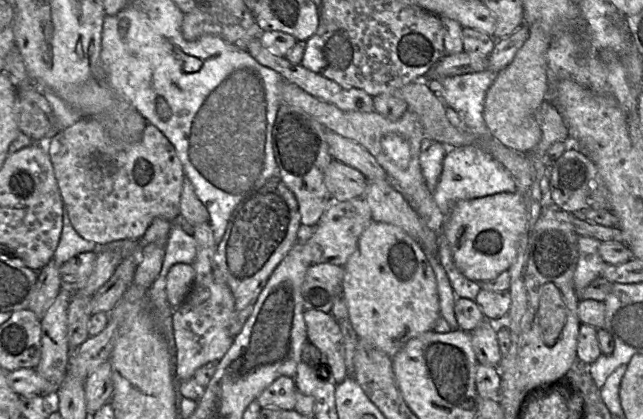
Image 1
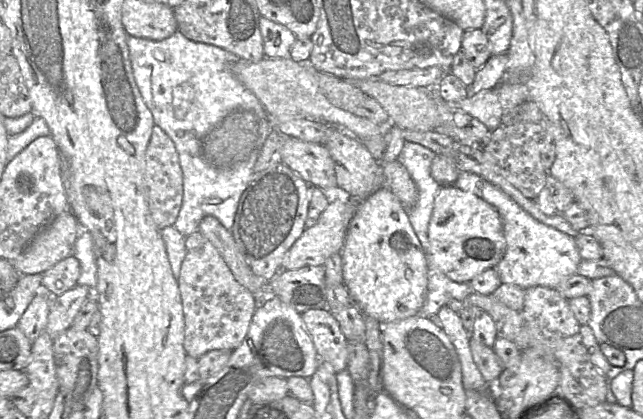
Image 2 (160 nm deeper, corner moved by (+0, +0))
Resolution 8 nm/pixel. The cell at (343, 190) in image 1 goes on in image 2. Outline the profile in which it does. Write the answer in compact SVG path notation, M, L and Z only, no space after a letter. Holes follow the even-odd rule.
M287 137L280 155L281 161L310 185L337 187L334 163L325 145Z

